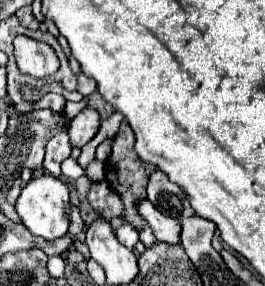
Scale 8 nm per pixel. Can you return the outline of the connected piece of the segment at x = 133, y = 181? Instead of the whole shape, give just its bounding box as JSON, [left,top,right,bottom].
[105,121,155,247]

